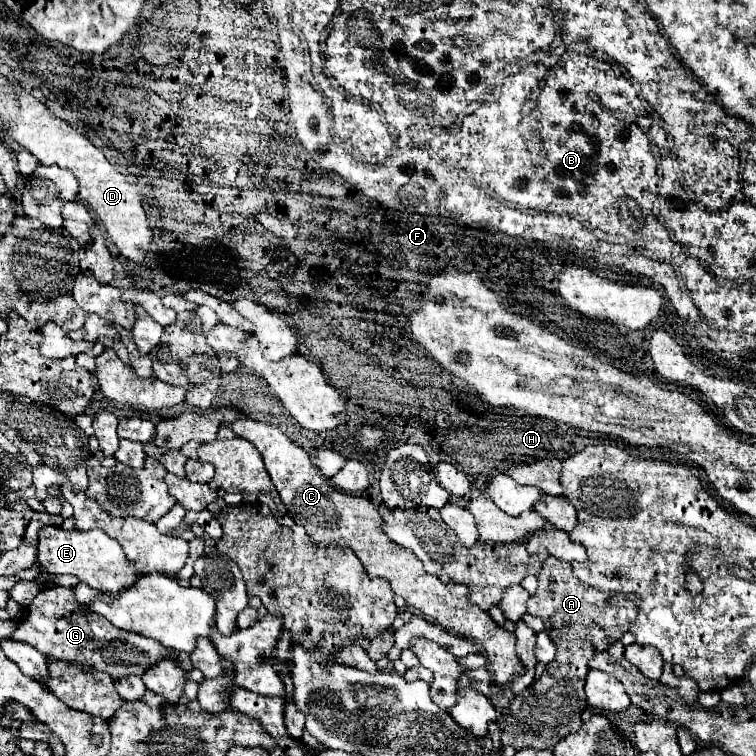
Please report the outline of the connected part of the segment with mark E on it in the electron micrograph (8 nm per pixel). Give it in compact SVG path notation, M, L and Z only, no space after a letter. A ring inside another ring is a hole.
M44 526L38 532L38 562L50 574L72 574L80 582L86 582L96 590L110 592L114 596L120 590L134 586L140 578L134 562L124 556L122 546L102 530L80 532L76 528L62 530L60 526Z

